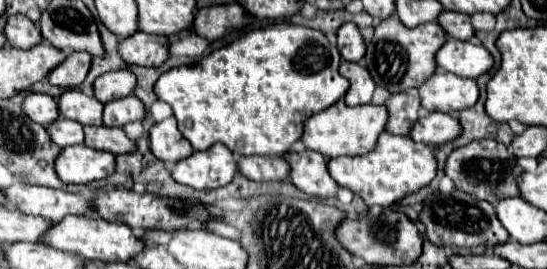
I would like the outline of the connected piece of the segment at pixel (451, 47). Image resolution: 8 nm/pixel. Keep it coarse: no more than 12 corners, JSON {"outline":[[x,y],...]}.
{"outline":[[449,38],[437,64],[461,78],[489,72],[495,60],[481,44]]}

